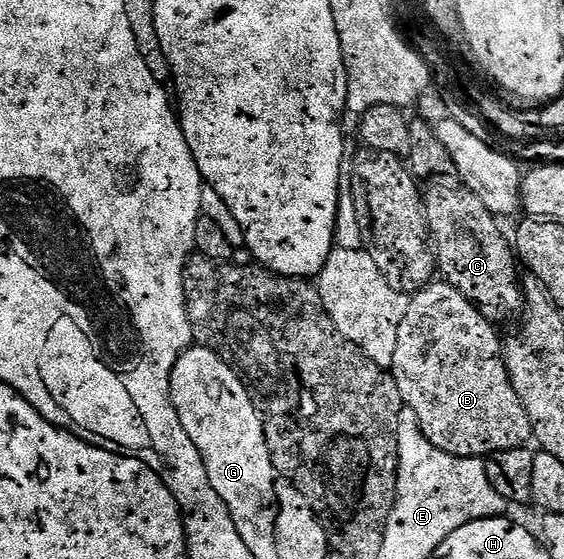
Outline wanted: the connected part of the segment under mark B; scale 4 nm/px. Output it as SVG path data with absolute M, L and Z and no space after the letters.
M434 280L428 286L424 286L423 289L412 295L407 304L407 312L403 312L403 324L399 324L399 337L395 340L395 360L393 361L391 373L395 384L399 384L401 401L407 409L415 412L417 423L423 432L423 436L427 436L427 440L431 440L431 444L435 444L435 448L439 448L448 454L454 454L456 458L488 456L500 450L520 450L528 447L530 445L529 442L533 438L531 420L527 416L527 412L523 408L523 404L511 384L509 373L505 367L505 360L502 357L503 338L502 335L497 335L497 328L494 323L488 322L478 312L475 304L471 304L471 300L467 300L467 296L463 296L463 292L459 292L450 282L444 280Z

